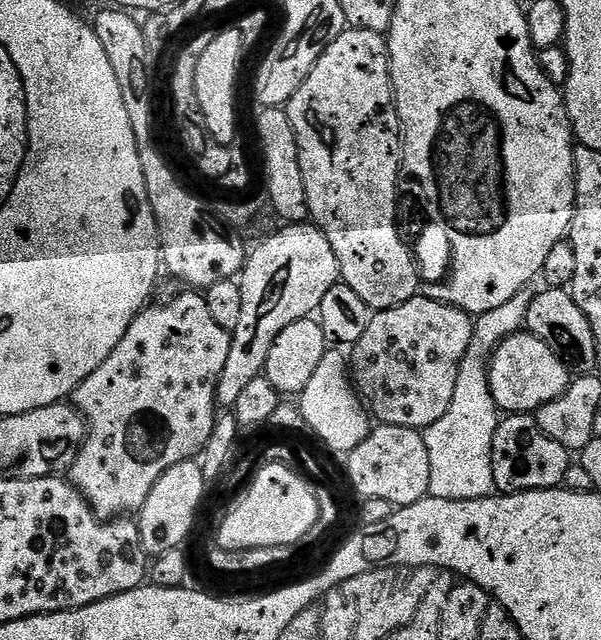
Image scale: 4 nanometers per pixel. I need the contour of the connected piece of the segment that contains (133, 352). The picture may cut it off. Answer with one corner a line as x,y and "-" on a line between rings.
194,290
182,291
186,292
167,304
155,303
142,311
128,326
128,334
120,338
120,346
108,354
104,366
84,378
72,397
74,407
86,419
87,433
68,480
103,522
141,512
160,477
172,466
195,459
212,437
218,383
224,374
224,362
228,362
231,333
216,326
205,295

